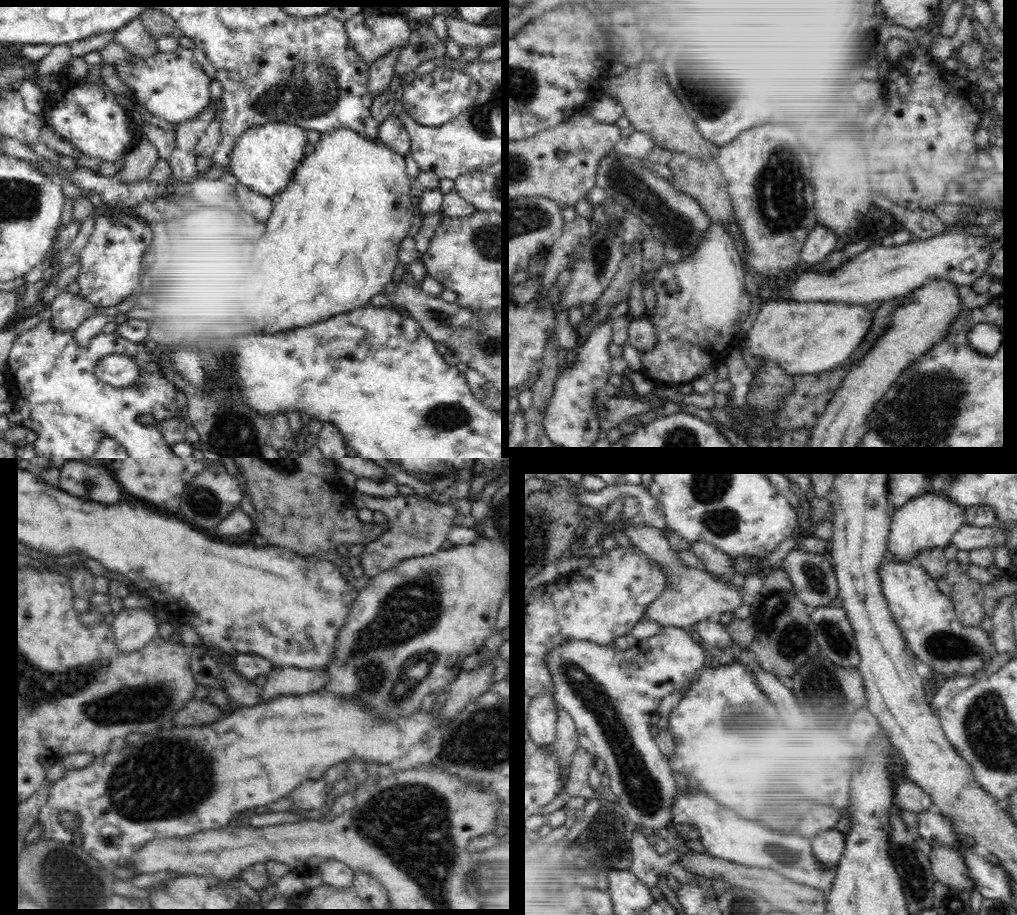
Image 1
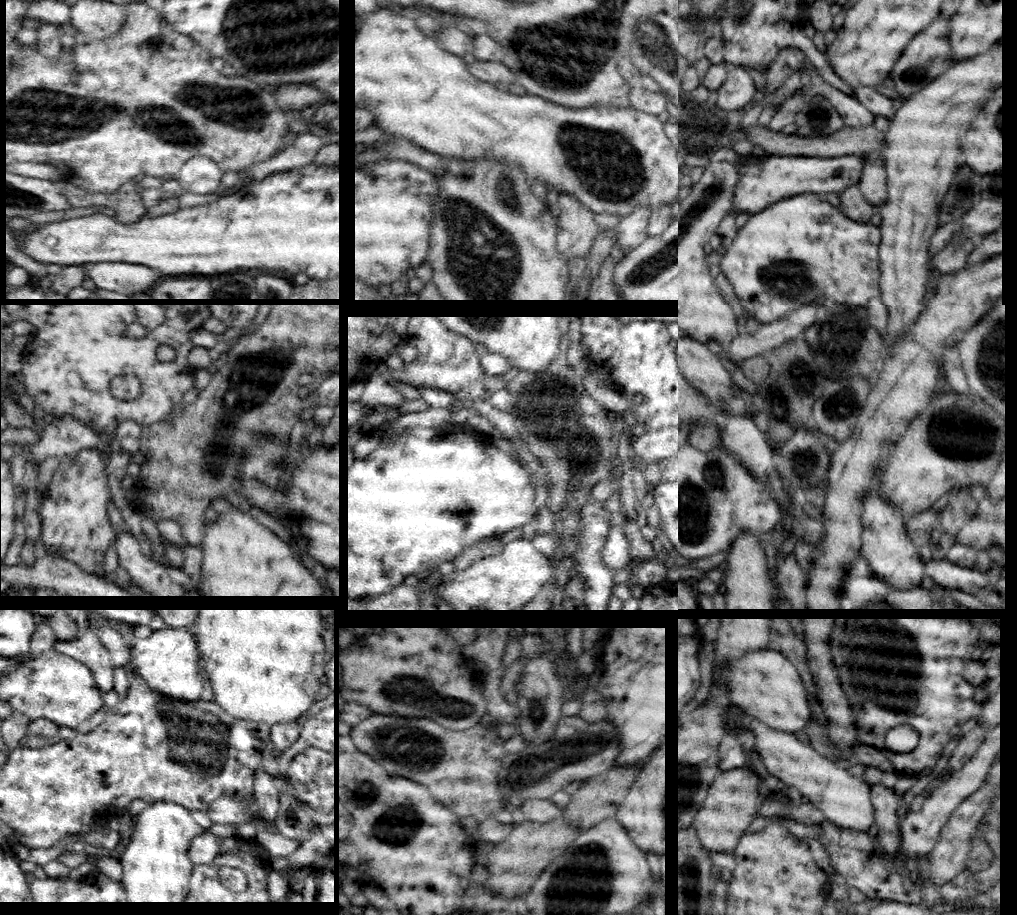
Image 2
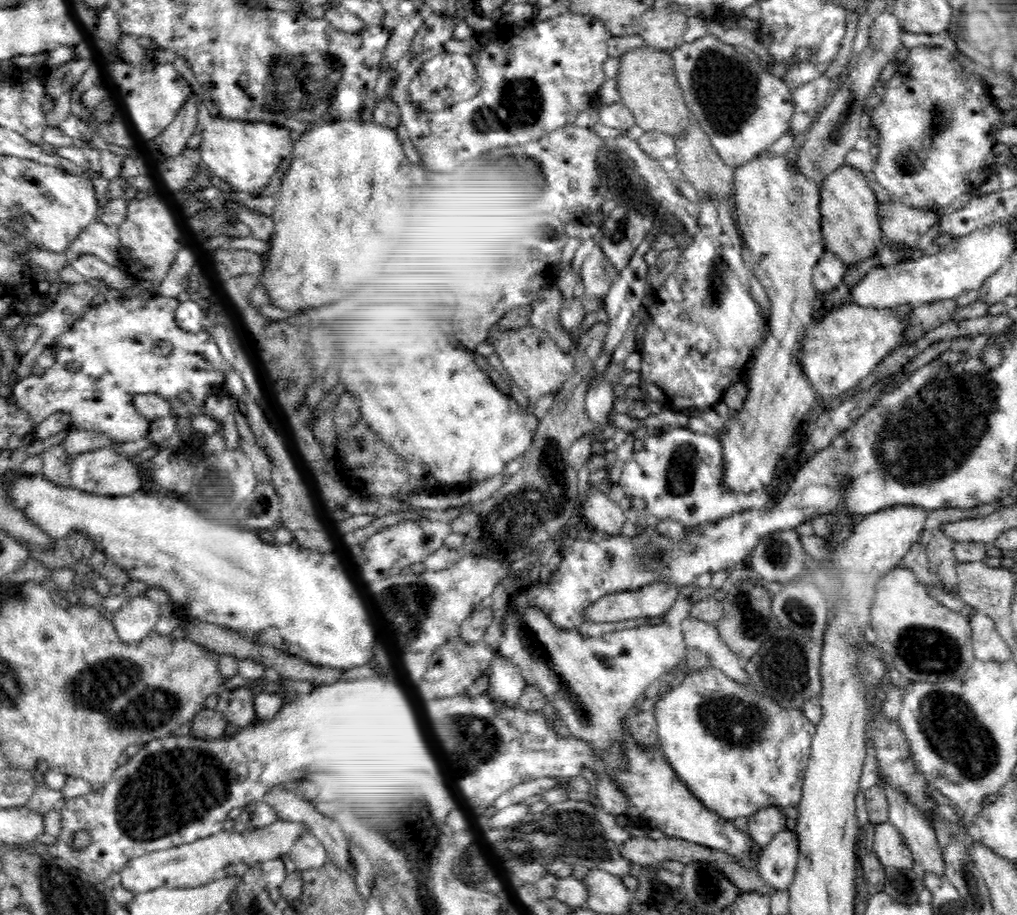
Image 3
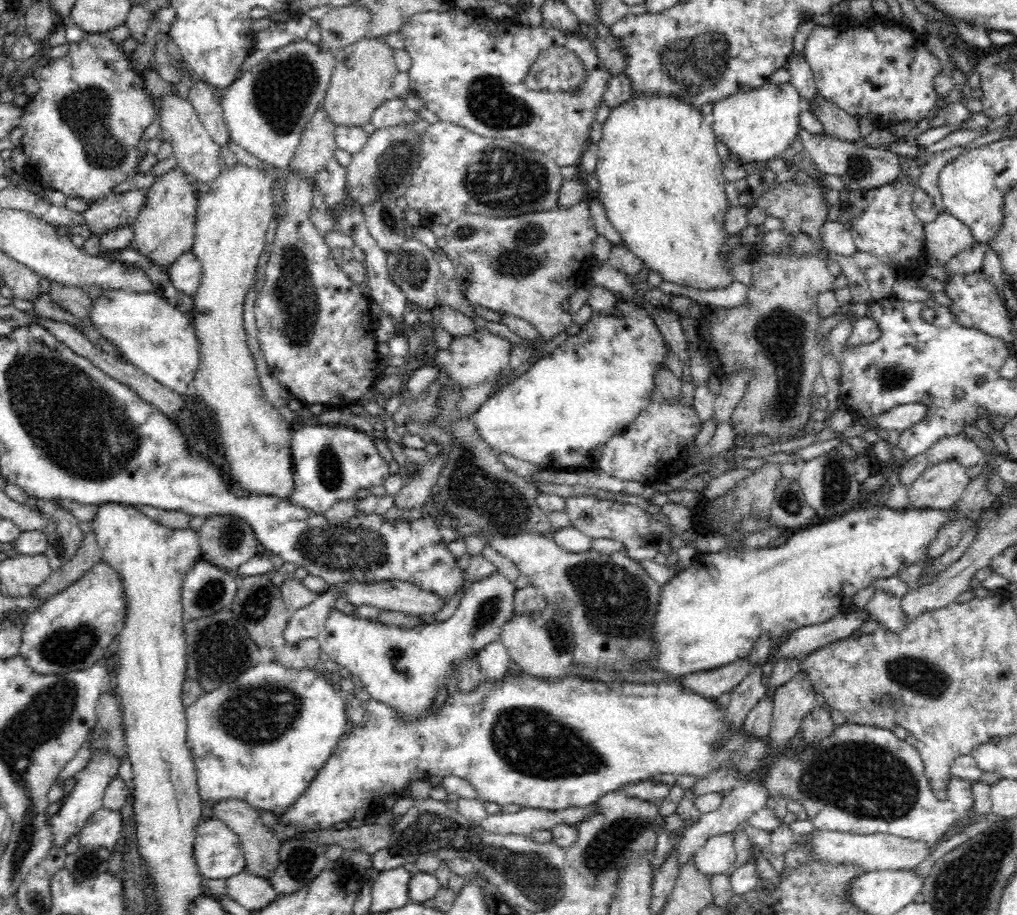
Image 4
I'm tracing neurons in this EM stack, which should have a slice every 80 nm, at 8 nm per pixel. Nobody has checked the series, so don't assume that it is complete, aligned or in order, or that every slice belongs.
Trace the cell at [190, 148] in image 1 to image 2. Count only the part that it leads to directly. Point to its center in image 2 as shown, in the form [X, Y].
[88, 650]

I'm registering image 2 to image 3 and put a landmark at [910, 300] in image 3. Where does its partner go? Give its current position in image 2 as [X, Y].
[810, 756]

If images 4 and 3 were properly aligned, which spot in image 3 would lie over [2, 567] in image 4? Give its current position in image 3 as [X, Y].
[1005, 575]

